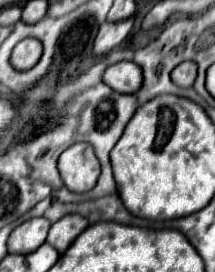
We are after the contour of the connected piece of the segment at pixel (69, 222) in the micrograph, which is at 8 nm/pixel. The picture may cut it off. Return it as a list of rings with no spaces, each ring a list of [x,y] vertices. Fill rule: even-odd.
[[[65,215],[63,219],[51,225],[47,243],[55,247],[59,255],[63,255],[69,249],[69,245],[75,241],[75,237],[79,237],[87,229],[87,225],[89,225],[87,219],[81,215]]]

